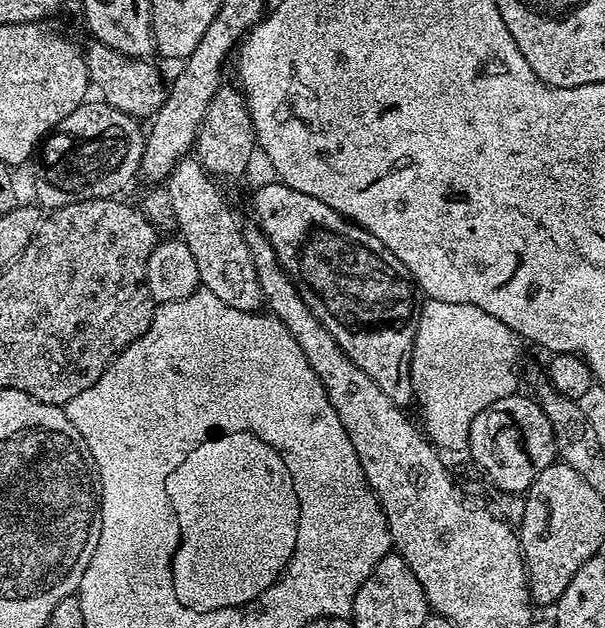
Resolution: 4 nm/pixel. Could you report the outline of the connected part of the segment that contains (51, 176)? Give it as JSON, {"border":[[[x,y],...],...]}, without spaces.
{"border":[[[86,102],[71,110],[57,129],[41,141],[41,161],[33,184],[38,205],[52,210],[84,200],[113,198],[138,175],[146,133],[134,117],[116,109],[113,103],[98,103]]]}

